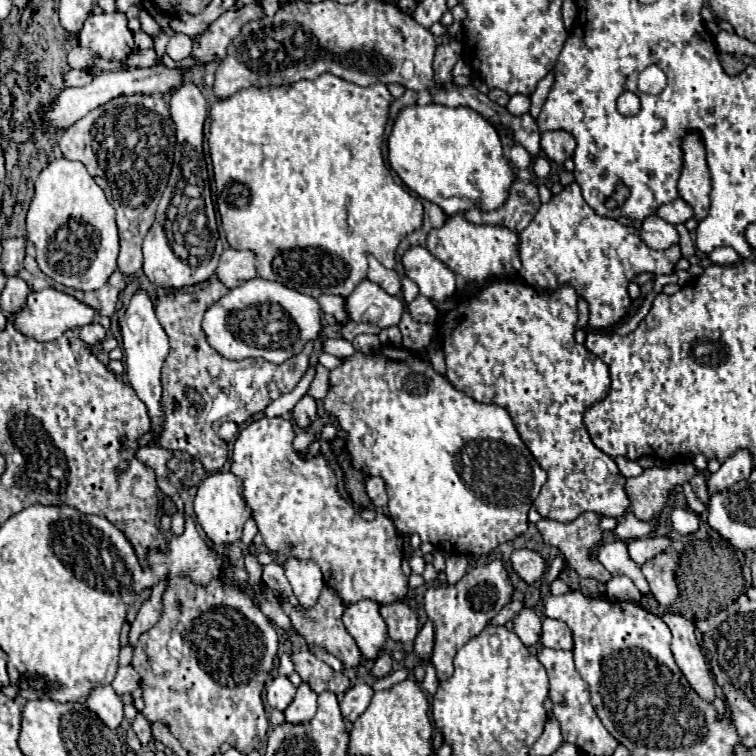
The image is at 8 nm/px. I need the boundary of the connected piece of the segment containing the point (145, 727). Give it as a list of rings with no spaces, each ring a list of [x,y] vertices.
[[[138,712],[136,720],[134,720],[134,724],[132,724],[132,730],[134,730],[136,736],[140,738],[142,746],[146,746],[146,744],[150,742],[150,738],[152,738],[152,734],[150,734],[150,722],[144,718],[142,712]]]

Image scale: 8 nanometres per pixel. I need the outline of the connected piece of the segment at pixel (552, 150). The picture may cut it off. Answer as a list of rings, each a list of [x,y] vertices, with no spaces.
[[[552,130],[552,132],[542,132],[540,146],[552,162],[564,164],[564,160],[568,160],[572,156],[572,152],[576,148],[576,140],[572,134],[564,132],[564,130]]]

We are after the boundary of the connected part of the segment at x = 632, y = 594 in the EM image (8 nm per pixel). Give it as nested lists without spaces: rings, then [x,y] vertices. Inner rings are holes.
[[[612,576],[606,582],[606,596],[610,600],[626,600],[636,604],[640,602],[640,592],[632,584],[632,580],[628,580],[628,576]]]

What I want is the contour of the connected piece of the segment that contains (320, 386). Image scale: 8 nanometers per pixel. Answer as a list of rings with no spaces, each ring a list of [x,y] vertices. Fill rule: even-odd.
[[[316,364],[314,370],[316,370],[316,374],[314,374],[314,380],[310,382],[308,396],[312,396],[314,400],[322,400],[328,394],[328,374],[330,372],[322,364]]]

